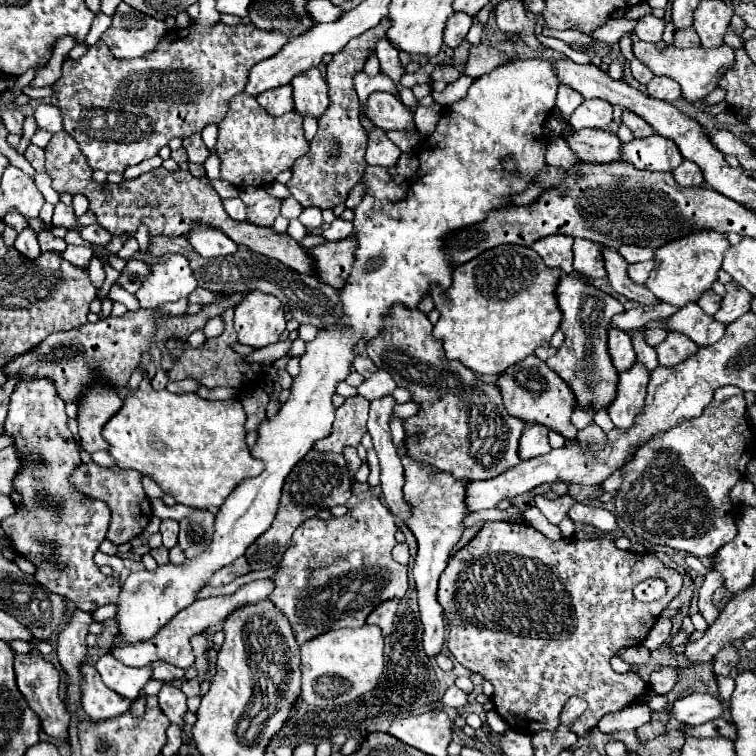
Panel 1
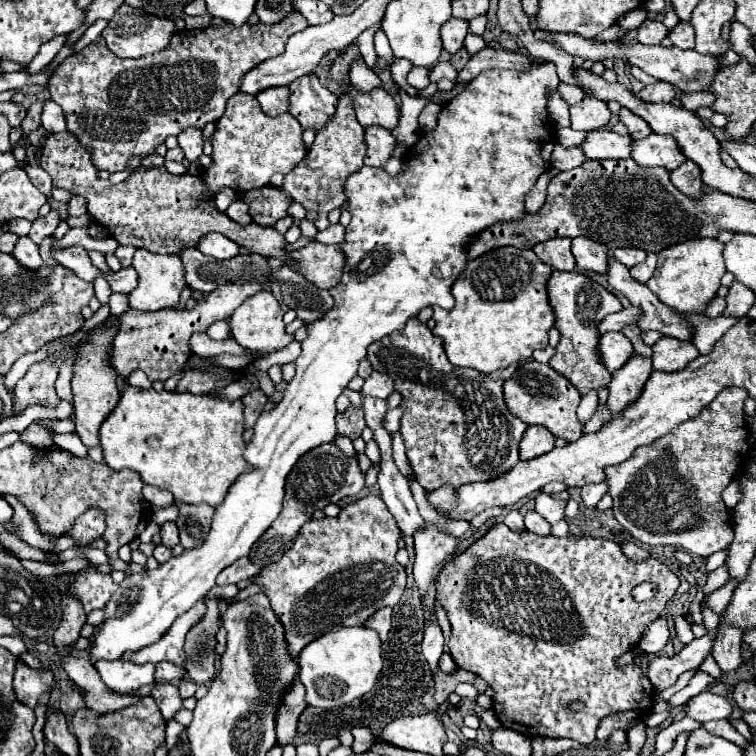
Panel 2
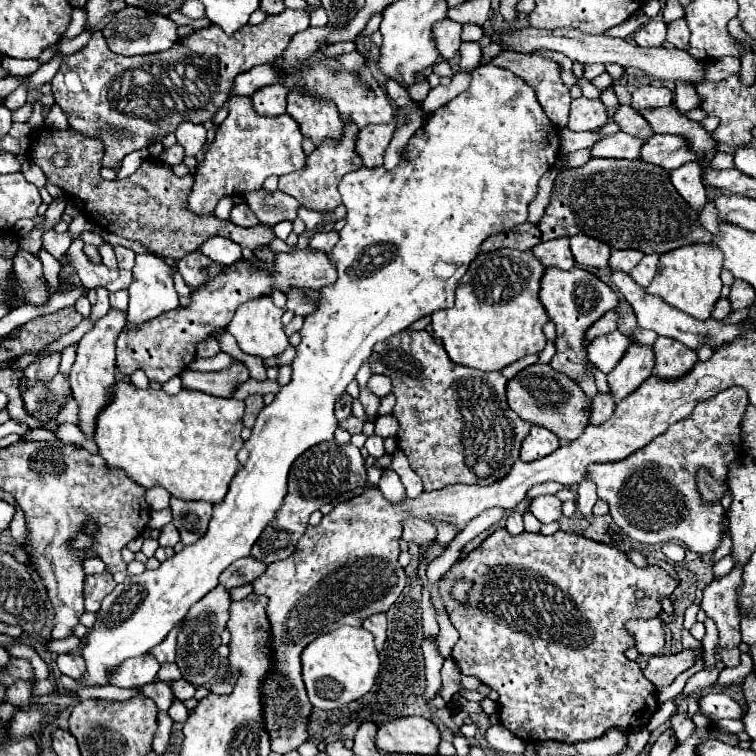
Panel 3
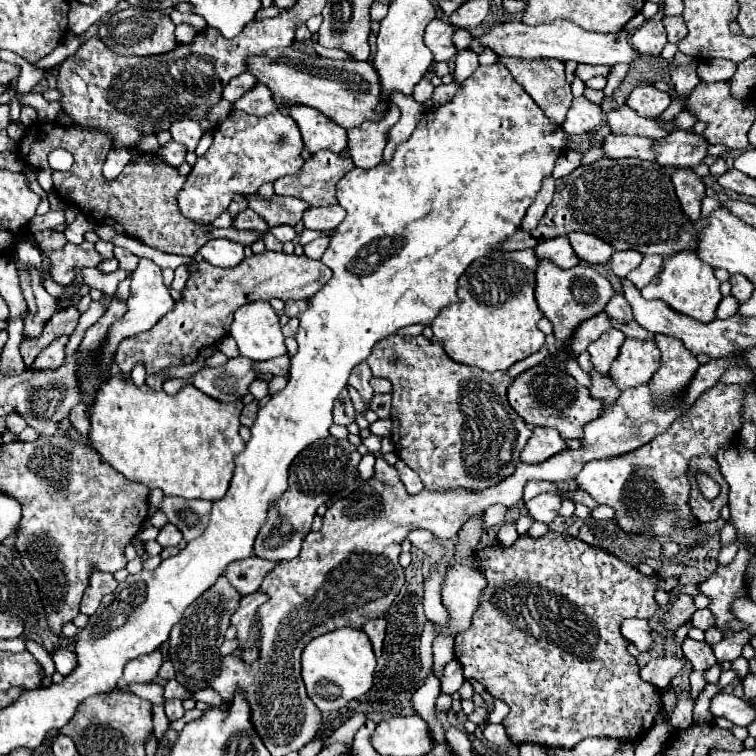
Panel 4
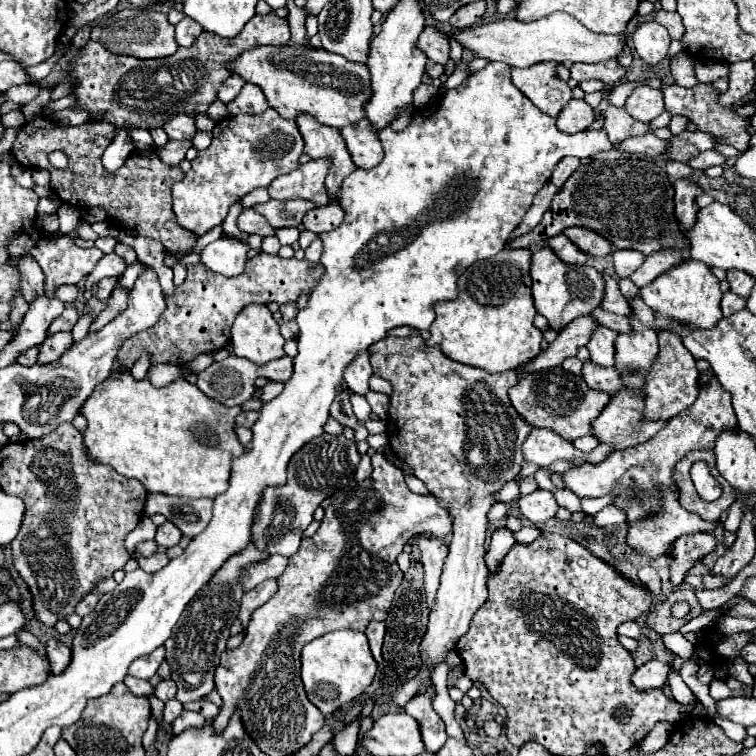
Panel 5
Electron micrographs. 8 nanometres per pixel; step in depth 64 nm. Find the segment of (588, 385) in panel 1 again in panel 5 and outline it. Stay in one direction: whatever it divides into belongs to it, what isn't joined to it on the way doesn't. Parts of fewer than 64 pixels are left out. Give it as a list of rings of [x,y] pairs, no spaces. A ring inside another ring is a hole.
[[[540,246],[538,250],[534,250],[530,276],[532,276],[534,306],[542,316],[546,316],[548,324],[556,330],[562,330],[572,320],[590,314],[596,306],[600,306],[602,296],[604,296],[604,280],[602,280],[602,274],[594,266],[564,264],[548,246]]]

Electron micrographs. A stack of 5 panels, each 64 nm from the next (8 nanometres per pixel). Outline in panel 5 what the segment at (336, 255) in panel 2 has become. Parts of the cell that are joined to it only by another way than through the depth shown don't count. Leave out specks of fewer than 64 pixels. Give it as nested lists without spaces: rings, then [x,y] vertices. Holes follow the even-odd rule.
[[[264,252],[248,260],[246,272],[236,278],[220,276],[210,268],[204,268],[204,264],[188,266],[186,280],[180,286],[174,286],[174,292],[166,296],[164,316],[160,316],[156,326],[152,326],[150,330],[138,332],[136,336],[124,340],[118,352],[118,362],[124,370],[130,370],[142,354],[150,354],[152,364],[188,364],[198,354],[218,352],[230,342],[230,326],[234,322],[234,316],[238,316],[244,306],[296,302],[302,292],[312,292],[322,272],[322,264],[296,258],[280,258]]]

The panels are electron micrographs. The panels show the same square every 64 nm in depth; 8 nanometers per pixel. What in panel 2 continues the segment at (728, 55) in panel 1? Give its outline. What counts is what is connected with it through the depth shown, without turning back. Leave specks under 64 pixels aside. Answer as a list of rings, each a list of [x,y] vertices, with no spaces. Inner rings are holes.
[[[534,30],[536,40],[544,40],[544,42],[552,42],[556,44],[560,50],[564,50],[570,56],[580,56],[584,60],[592,60],[592,62],[604,62],[604,60],[624,60],[630,66],[638,66],[640,70],[644,70],[646,74],[670,82],[674,84],[678,90],[684,92],[702,92],[710,86],[710,82],[714,80],[716,72],[718,72],[718,56],[702,56],[694,50],[682,50],[676,46],[644,46],[644,44],[630,44],[630,42],[600,42],[594,38],[582,38],[576,32],[558,32],[558,34],[548,34],[544,30]]]

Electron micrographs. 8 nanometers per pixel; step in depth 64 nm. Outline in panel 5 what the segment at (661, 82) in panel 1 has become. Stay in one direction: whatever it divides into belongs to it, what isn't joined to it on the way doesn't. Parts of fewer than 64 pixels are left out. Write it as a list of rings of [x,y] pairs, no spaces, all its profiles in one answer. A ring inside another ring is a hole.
[[[638,86],[626,98],[624,108],[636,120],[650,122],[652,118],[656,118],[656,116],[660,116],[664,112],[664,98],[662,98],[660,90],[654,90],[650,86]]]

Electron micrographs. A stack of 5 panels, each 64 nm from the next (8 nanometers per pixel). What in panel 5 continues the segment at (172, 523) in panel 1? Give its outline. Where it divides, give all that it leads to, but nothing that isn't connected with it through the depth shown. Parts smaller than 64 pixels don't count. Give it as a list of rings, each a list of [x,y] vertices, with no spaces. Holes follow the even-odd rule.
[[[164,522],[162,526],[158,526],[158,534],[156,534],[156,542],[164,548],[172,548],[180,542],[182,532],[172,524],[172,522]]]

